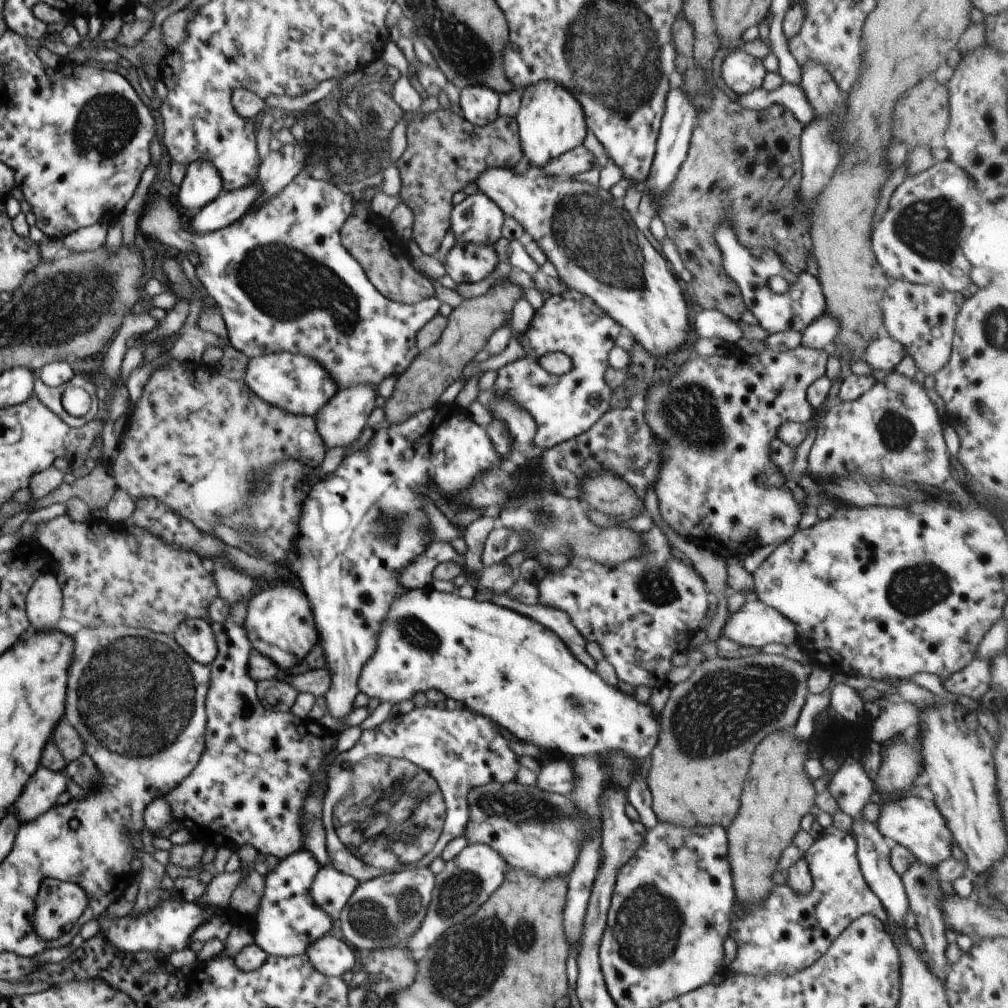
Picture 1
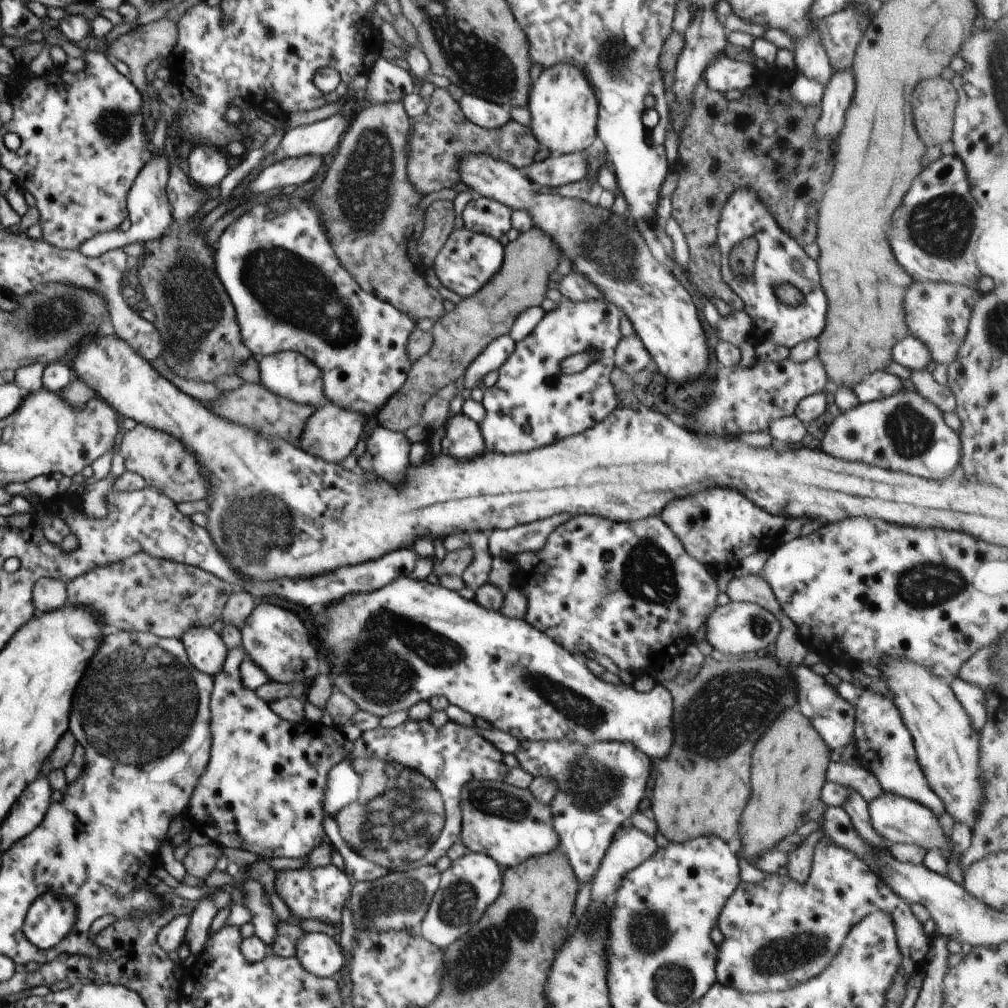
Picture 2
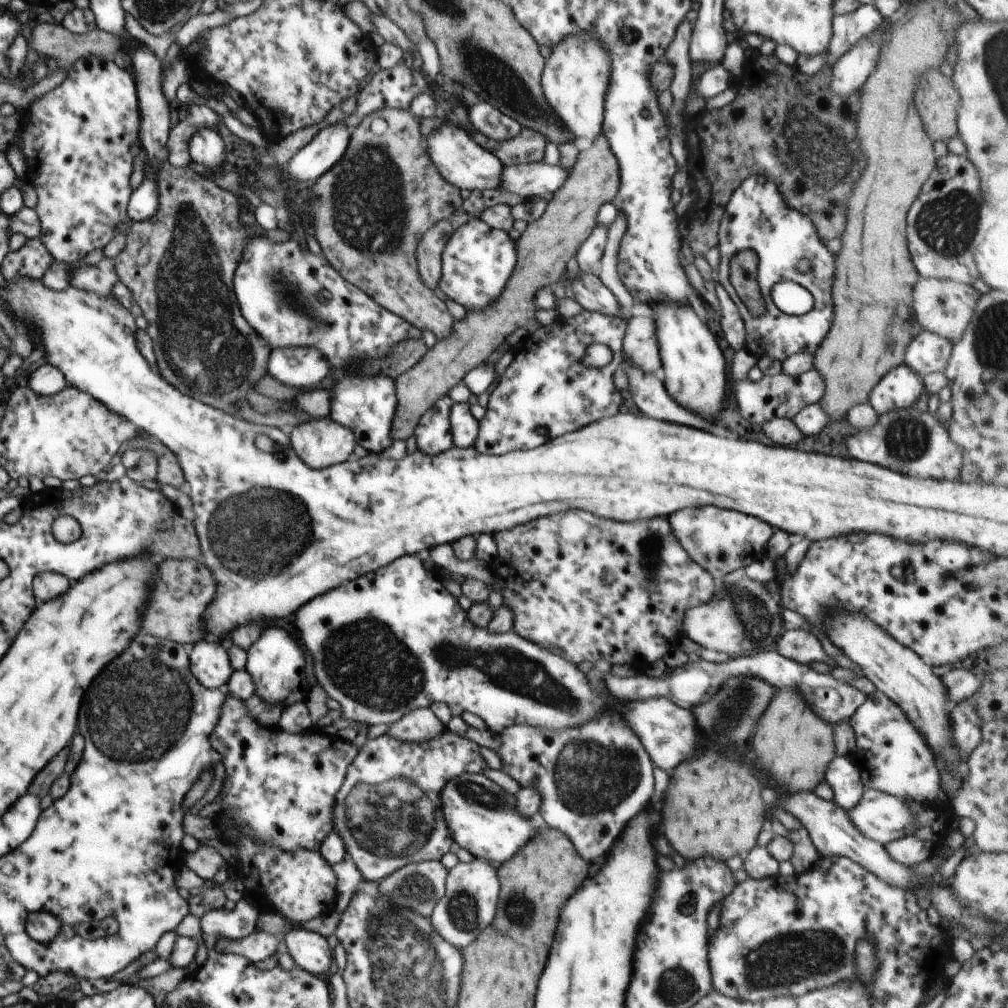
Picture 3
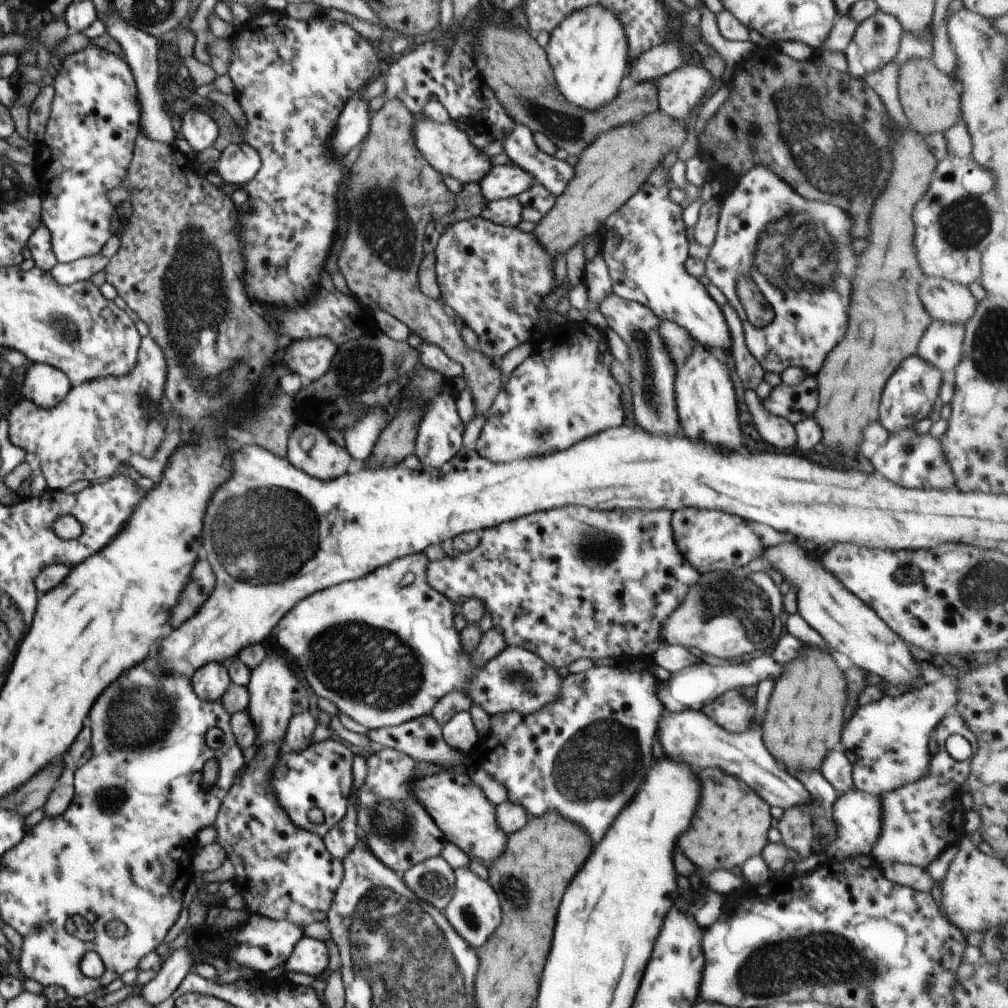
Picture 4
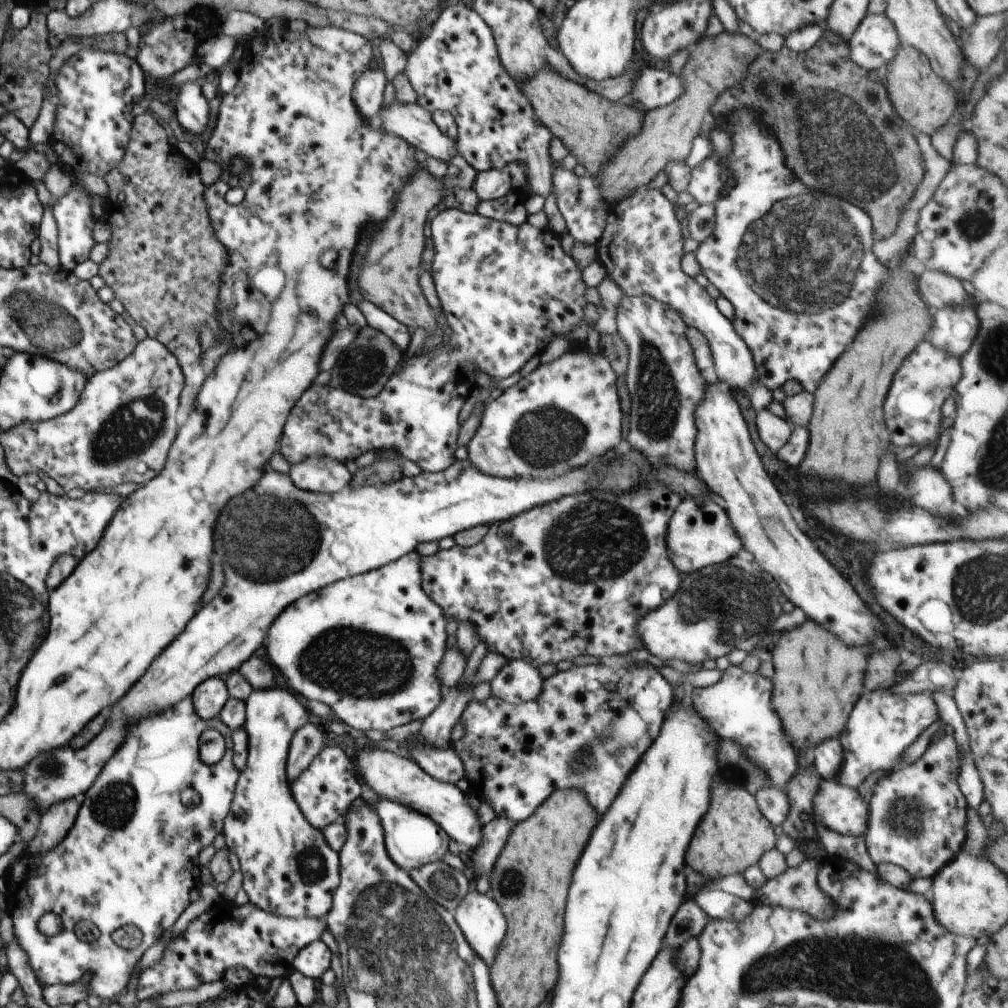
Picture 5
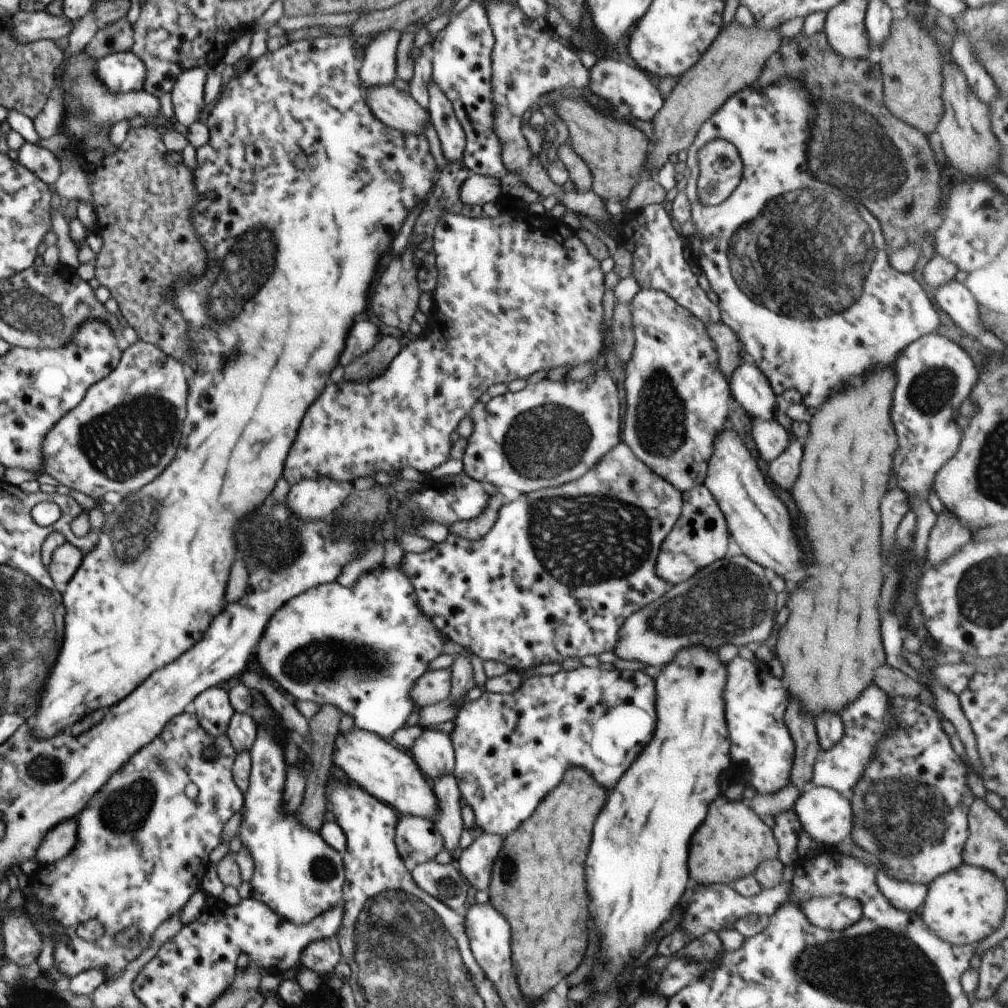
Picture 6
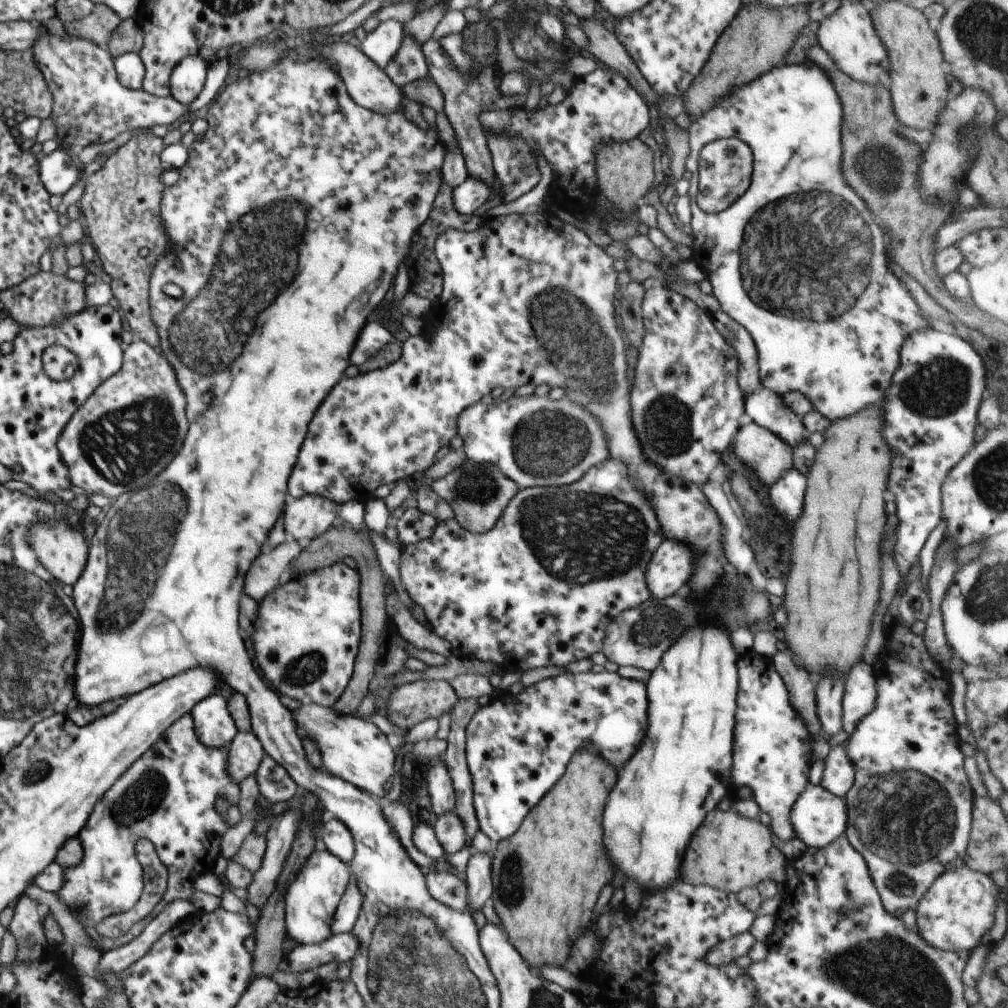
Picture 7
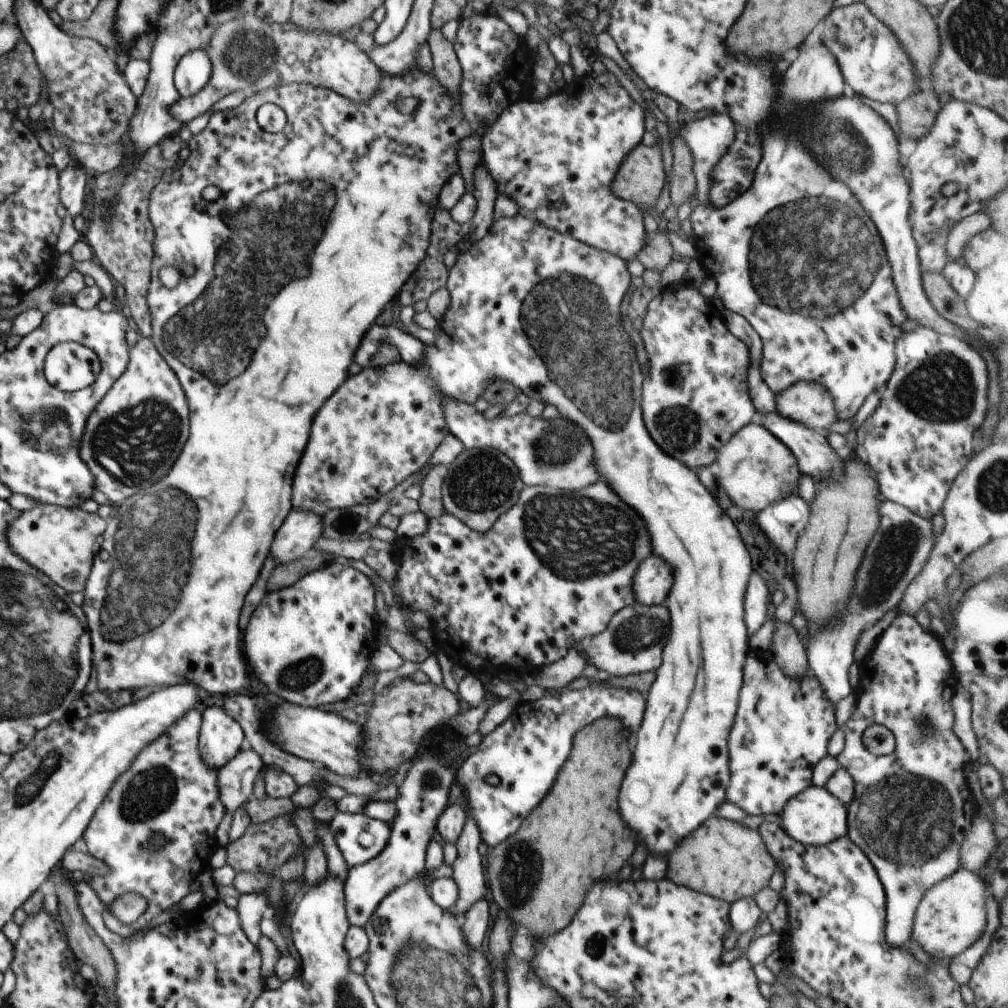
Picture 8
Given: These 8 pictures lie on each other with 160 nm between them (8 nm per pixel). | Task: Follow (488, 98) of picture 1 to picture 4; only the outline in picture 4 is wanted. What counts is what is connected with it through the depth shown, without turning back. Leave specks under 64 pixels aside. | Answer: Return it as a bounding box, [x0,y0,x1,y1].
[502,124,574,198]

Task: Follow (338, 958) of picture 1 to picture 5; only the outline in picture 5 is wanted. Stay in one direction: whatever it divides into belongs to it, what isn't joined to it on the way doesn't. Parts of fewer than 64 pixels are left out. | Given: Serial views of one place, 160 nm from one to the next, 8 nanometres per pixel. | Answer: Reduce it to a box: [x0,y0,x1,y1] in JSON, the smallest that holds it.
[293,940,332,982]

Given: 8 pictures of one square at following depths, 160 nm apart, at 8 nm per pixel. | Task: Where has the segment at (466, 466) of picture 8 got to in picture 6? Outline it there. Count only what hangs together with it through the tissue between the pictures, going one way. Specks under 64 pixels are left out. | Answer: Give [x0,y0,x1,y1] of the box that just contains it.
[449,485,504,540]

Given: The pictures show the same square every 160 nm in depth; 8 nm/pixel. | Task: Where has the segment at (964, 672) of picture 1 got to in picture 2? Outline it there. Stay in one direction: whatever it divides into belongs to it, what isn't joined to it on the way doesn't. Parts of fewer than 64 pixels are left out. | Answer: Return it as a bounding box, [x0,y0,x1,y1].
[951,676,987,732]

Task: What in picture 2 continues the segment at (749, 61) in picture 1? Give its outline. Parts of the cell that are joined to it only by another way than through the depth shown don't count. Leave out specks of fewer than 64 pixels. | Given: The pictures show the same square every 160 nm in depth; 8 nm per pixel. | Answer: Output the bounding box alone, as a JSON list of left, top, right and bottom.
[703,54,758,91]

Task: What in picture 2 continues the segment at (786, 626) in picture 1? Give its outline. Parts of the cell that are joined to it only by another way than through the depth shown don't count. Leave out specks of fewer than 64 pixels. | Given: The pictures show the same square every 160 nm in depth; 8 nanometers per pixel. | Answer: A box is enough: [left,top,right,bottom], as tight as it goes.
[705,601,780,657]

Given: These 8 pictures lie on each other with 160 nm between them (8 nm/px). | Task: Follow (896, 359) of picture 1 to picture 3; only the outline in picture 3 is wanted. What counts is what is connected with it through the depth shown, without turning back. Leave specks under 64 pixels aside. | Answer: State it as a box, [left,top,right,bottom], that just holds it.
[904,330,953,377]

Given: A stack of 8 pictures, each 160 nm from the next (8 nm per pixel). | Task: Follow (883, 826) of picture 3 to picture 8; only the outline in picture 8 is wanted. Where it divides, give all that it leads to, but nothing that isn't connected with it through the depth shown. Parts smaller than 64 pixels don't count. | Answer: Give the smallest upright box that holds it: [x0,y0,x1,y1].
[779,785,848,846]

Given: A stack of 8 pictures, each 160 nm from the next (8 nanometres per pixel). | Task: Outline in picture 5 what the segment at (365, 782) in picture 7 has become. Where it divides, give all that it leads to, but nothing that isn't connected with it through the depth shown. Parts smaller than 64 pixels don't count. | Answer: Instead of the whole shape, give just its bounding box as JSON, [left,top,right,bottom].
[355,744,482,850]

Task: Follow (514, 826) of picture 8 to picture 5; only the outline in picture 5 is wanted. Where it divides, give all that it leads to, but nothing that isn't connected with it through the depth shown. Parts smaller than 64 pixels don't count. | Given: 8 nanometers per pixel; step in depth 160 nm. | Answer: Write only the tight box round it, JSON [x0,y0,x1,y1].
[452,663,674,824]

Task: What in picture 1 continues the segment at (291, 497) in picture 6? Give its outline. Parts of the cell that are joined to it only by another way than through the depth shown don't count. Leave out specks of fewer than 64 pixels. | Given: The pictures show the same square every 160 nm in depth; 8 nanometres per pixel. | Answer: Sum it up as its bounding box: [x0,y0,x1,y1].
[315,385,380,448]

